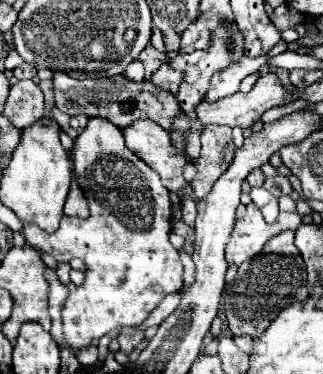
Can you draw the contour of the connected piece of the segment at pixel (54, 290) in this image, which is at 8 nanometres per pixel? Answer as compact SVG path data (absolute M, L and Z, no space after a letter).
M47 270L47 282L49 282L49 314L53 320L53 328L51 328L51 336L57 342L65 342L63 340L63 330L61 330L61 304L67 298L69 290L67 286L63 286L55 274L55 270Z

